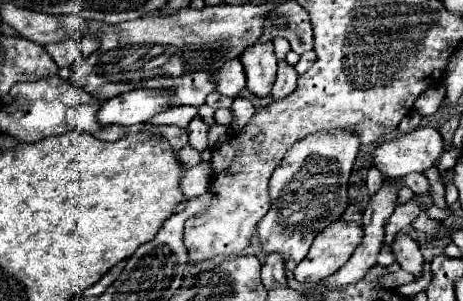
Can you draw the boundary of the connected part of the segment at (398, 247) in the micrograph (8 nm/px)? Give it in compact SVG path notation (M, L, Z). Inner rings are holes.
M397 235L391 249L393 249L393 255L395 255L397 263L401 265L401 269L411 273L415 279L419 279L423 275L425 259L423 259L417 243L409 235Z

